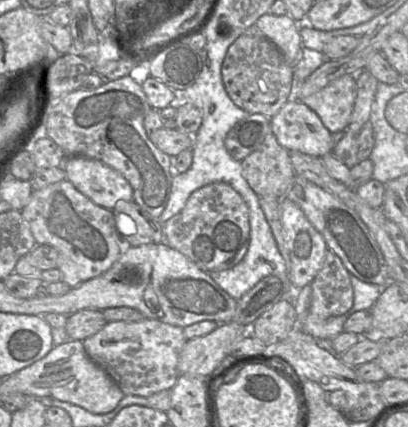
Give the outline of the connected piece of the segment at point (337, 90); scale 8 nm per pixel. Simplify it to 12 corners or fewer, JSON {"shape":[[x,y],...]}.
{"shape":[[357,73],[298,99],[331,132],[348,126]]}

